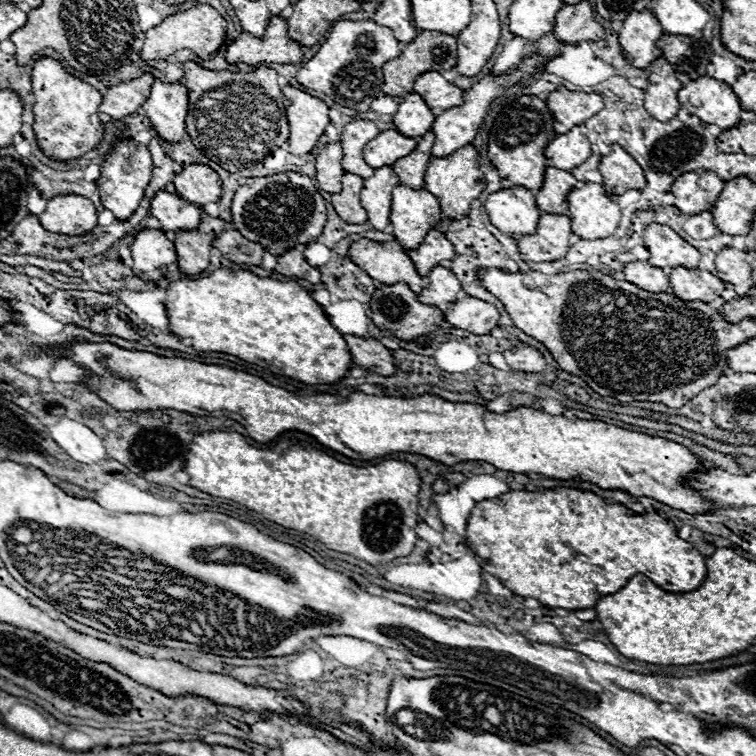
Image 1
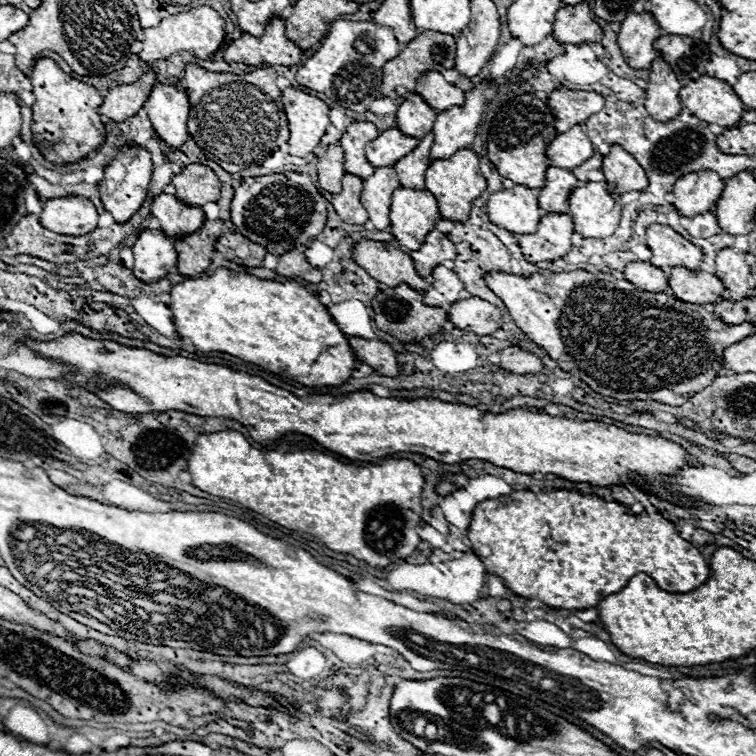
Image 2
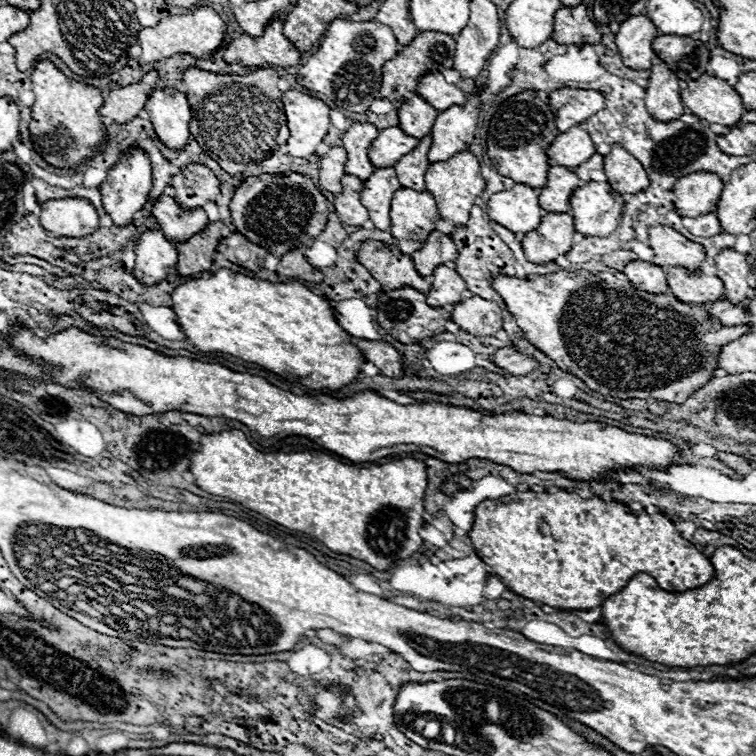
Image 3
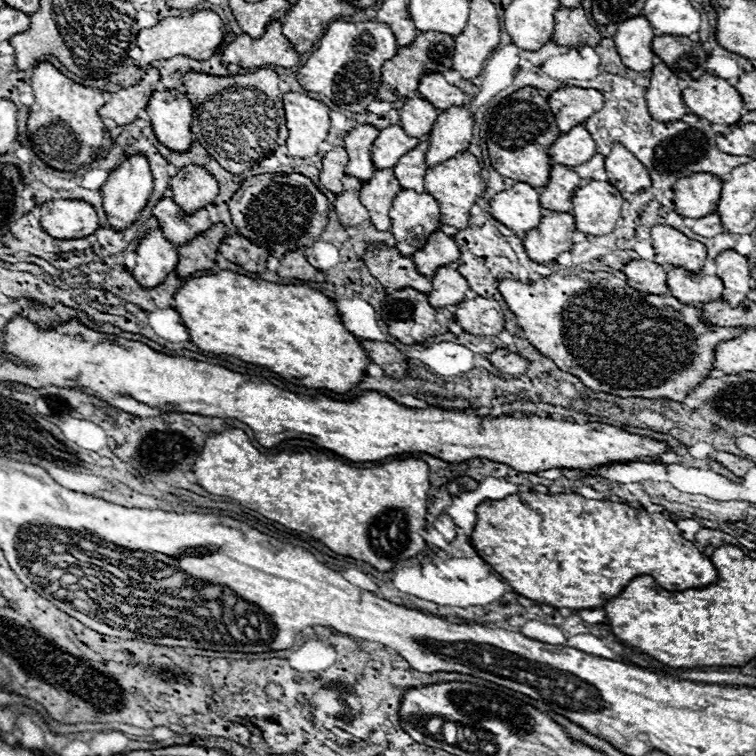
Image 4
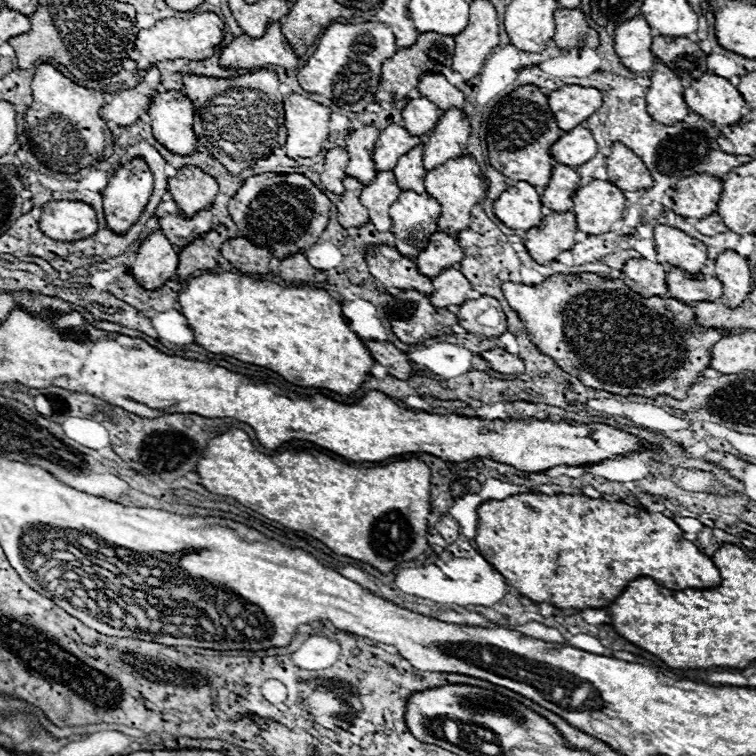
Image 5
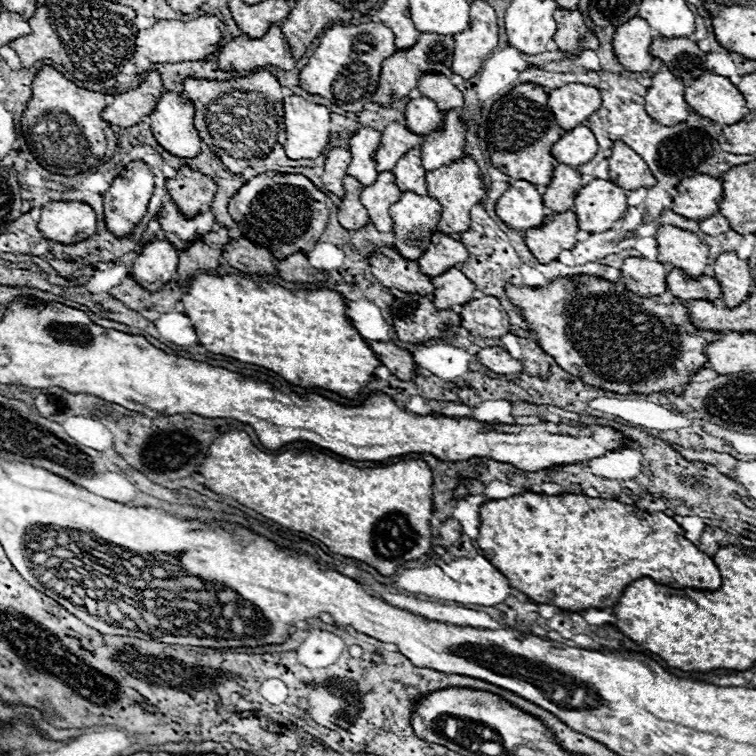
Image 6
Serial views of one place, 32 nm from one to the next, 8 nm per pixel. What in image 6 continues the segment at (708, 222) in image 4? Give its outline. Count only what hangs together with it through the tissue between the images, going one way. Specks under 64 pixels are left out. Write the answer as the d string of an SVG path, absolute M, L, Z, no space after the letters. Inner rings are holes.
M716 212L714 216L710 216L710 218L700 220L698 226L700 226L700 230L702 230L704 234L708 234L708 236L716 236L716 234L722 234L722 232L728 232L728 230L730 230L726 218L720 216L718 212Z

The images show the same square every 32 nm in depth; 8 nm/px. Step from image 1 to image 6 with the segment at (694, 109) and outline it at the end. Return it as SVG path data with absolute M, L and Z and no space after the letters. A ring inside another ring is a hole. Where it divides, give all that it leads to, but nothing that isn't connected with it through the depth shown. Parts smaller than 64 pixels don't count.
M704 74L694 80L684 90L684 98L696 114L714 120L720 126L736 124L736 120L742 120L748 112L740 90L718 74Z

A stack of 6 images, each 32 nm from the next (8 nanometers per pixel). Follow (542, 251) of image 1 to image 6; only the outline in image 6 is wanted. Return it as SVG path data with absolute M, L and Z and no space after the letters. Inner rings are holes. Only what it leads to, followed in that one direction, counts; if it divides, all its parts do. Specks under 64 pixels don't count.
M554 212L544 218L544 224L530 228L524 236L528 250L540 264L552 262L562 250L572 250L576 246L578 218L574 212Z

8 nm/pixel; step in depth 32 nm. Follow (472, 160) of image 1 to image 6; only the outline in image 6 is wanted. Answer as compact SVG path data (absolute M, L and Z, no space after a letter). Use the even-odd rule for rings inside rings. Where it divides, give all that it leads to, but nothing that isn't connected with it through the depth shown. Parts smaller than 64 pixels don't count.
M470 156L450 162L444 168L426 172L426 188L428 188L428 196L436 198L438 204L442 206L442 218L438 222L438 232L444 232L444 234L458 234L458 232L468 230L472 206L478 204L486 196L486 190L484 190L486 186L482 182L480 168Z

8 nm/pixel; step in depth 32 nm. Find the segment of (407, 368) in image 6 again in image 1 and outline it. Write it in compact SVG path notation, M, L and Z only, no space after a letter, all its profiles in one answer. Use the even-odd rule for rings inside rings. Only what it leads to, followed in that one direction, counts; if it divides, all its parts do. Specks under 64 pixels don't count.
M344 336L348 350L352 354L352 362L360 368L366 368L380 376L392 376L394 374L394 360L386 346L382 346L374 338L362 338L362 336Z

